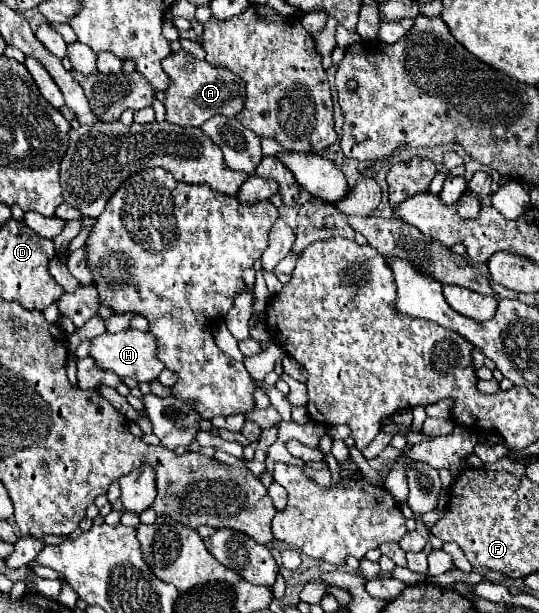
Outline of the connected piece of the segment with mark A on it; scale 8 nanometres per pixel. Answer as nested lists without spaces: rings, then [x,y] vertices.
[[[181,50],[169,54],[161,68],[169,76],[169,88],[165,90],[165,120],[179,126],[201,126],[211,116],[227,116],[233,118],[243,108],[245,98],[245,82],[237,78],[237,74],[225,68],[213,68],[205,60],[193,58],[193,54]]]

